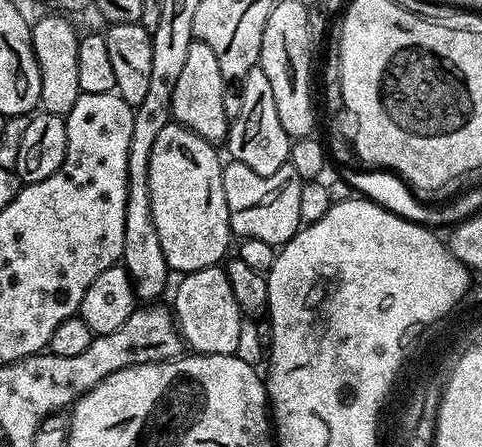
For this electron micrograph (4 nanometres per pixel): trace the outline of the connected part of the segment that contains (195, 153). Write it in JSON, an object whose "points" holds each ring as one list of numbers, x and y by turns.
{"points":[[173,121,167,123,167,127,159,129,158,136,150,147,150,160,146,163,144,186,146,194,150,196,148,214,154,222,154,231,158,234,166,266,171,272,185,273,221,264,227,254,226,246,229,245,230,239,232,240,222,189,224,163,223,160,218,160,218,155,214,152,215,144,211,140,200,137,181,123]]}

